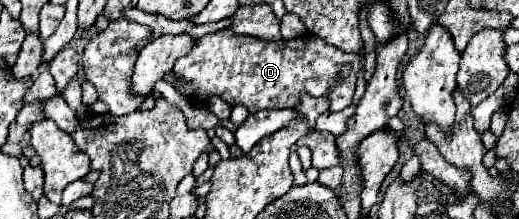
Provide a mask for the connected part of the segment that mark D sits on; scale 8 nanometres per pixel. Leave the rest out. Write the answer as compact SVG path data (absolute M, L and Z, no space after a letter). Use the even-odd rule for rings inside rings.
M221 29L221 31L207 33L207 35L203 35L201 39L197 39L195 45L193 45L193 49L191 49L185 57L181 57L181 59L175 61L173 71L175 71L175 73L179 75L179 79L185 83L185 91L179 89L181 95L187 95L187 97L189 97L193 91L195 91L197 95L217 95L217 97L221 97L223 101L227 101L229 105L243 105L243 107L247 107L249 113L255 113L255 111L261 111L261 109L285 109L285 107L297 107L297 105L301 103L301 93L307 93L307 95L311 95L311 97L327 97L327 99L329 99L329 107L331 107L331 111L343 111L347 105L351 105L351 97L353 97L353 93L355 93L355 81L357 81L359 71L361 71L361 57L359 57L359 55L341 53L341 51L333 49L333 45L327 45L325 41L321 41L319 37L307 37L307 35L305 35L305 37L297 37L297 39L291 39L291 41L283 41L283 39L279 39L279 41L265 41L265 39L259 39L259 37L233 35L233 31L229 31L229 29ZM347 65L351 67L351 71L349 71L347 77L341 77L341 71L343 71Z

